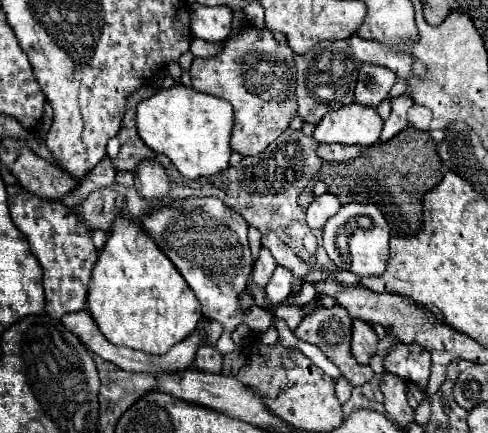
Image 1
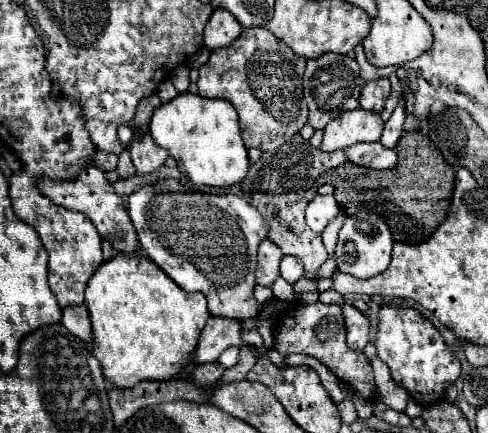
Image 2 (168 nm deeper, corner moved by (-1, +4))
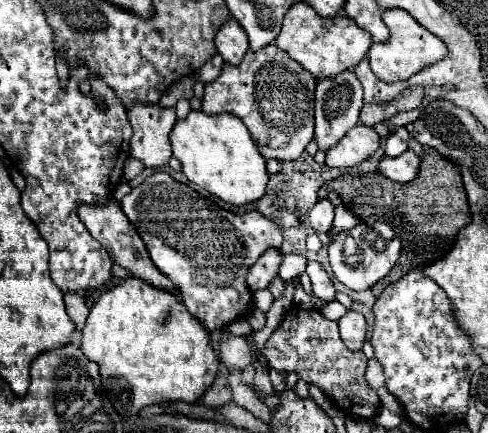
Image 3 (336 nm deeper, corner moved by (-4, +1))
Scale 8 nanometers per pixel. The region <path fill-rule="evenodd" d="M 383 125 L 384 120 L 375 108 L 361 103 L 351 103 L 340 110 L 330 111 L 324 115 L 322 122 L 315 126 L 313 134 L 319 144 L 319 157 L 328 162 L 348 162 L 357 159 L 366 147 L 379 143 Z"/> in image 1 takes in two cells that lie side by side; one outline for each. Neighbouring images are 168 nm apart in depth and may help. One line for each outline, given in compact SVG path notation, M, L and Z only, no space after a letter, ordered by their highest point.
M355 102L324 115L313 137L318 144L358 145L365 149L379 143L383 125L375 108Z
M319 144L317 152L322 160L328 162L348 162L363 154L362 146L341 144Z

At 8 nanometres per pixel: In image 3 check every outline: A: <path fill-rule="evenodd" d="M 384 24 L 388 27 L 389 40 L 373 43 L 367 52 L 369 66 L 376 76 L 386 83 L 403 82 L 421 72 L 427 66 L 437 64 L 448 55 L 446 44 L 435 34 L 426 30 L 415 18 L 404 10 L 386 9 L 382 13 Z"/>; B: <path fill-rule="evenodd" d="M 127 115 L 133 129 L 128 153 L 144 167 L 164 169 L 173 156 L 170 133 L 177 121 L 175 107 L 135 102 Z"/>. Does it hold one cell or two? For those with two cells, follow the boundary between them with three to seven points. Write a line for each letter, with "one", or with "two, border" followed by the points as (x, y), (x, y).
A: one
B: one

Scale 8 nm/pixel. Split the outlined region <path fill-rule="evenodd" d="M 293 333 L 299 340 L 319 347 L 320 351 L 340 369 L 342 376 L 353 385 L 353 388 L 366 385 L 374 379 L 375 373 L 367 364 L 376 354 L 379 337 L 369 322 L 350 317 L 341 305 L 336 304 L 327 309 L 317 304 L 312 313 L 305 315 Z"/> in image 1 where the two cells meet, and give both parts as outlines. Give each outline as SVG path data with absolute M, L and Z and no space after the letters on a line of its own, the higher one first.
M320 304L315 306L312 313L305 315L302 322L294 329L293 333L299 340L312 343L320 348L320 351L340 369L342 376L348 380L353 388L366 385L374 379L374 371L368 365L358 362L351 353L352 320L348 311L341 305L334 305L332 308L323 307Z
M353 318L351 353L360 364L367 365L370 358L376 354L378 338L369 322Z

